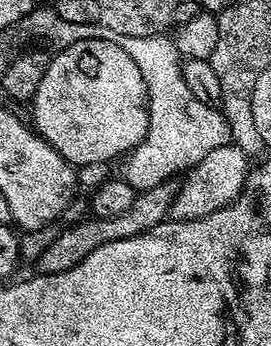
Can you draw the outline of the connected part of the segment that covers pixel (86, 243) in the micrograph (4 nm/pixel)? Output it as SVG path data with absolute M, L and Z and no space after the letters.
M171 178L159 180L147 190L138 191L133 205L129 206L124 214L119 214L117 217L92 215L90 218L68 223L67 229L64 227L60 230L57 238L53 238L53 242L49 242L49 246L45 246L41 258L35 260L34 271L48 276L49 274L61 274L65 270L73 270L73 266L77 266L77 262L81 262L81 258L89 258L89 254L93 254L93 250L97 250L97 246L105 246L105 242L121 242L121 238L136 237L137 234L144 233L145 230L151 230L153 226L163 223L170 215L172 200L179 191L178 183L174 182L175 180Z

